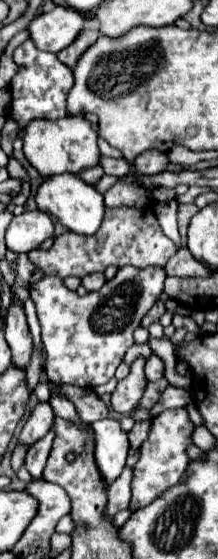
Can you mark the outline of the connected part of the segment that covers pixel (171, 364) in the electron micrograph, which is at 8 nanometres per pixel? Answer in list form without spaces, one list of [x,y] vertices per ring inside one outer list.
[[[164,336],[161,339],[149,337],[148,343],[152,348],[154,354],[162,358],[165,363],[164,377],[168,380],[171,386],[176,388],[184,388],[184,390],[190,390],[192,388],[192,376],[182,376],[176,372],[177,360],[174,354],[174,346],[169,339]]]

